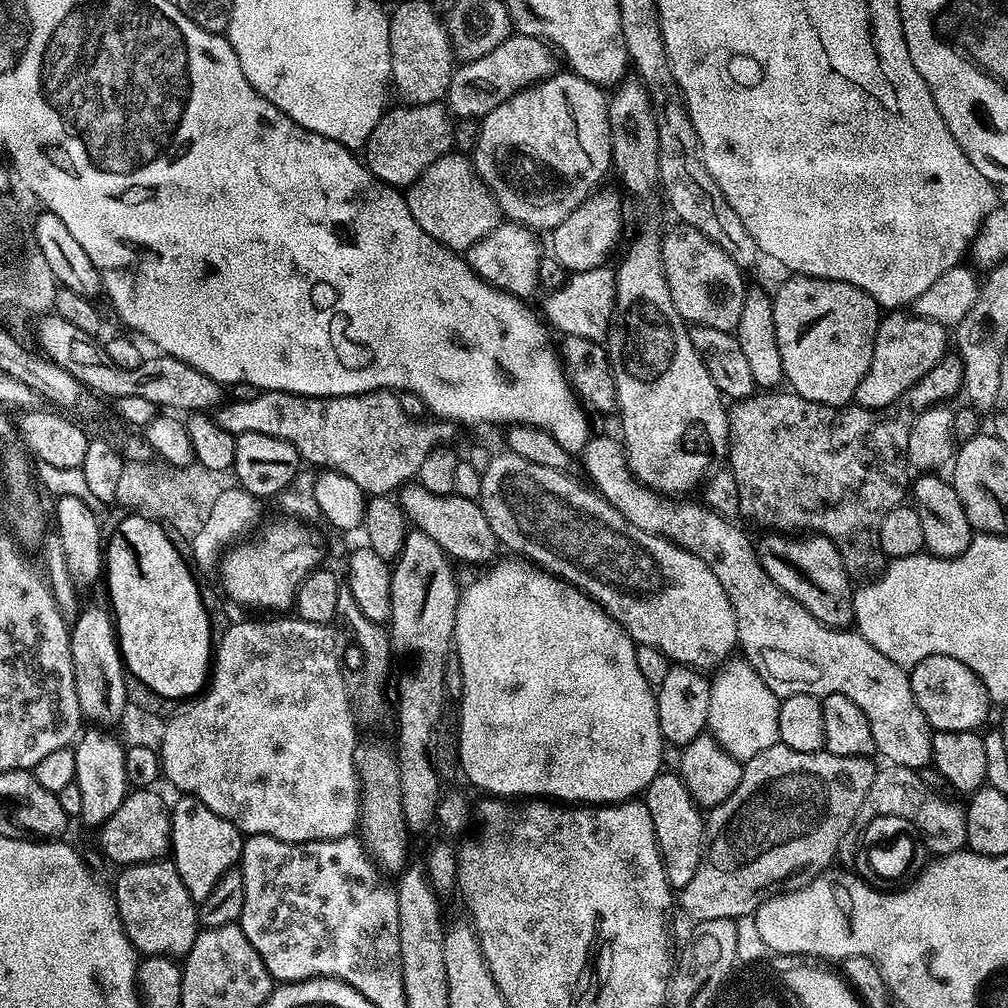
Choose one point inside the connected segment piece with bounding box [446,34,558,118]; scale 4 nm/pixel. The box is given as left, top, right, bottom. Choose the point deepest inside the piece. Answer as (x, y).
(478, 87)

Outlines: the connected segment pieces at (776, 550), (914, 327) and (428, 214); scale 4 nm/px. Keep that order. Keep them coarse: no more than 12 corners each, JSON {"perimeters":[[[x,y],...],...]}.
{"perimeters":[[[825,536],[758,540],[760,565],[827,628],[853,623],[854,584]],[[892,310],[859,407],[891,409],[949,351],[943,324]],[[456,150],[407,189],[414,222],[467,253],[502,222]]]}

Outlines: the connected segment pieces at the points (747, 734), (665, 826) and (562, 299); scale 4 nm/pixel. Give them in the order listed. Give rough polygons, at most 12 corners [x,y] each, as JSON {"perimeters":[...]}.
{"perimeters":[[[729,659],[706,728],[743,762],[778,743],[781,697]],[[675,771],[642,799],[668,887],[684,888],[706,844],[705,817]],[[608,266],[571,273],[542,307],[560,334],[607,341]]]}

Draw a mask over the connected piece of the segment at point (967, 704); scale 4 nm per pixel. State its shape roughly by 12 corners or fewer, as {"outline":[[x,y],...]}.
{"outline":[[922,658],[914,698],[936,730],[975,732],[986,686],[958,658]]}

